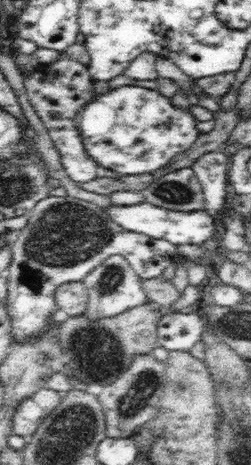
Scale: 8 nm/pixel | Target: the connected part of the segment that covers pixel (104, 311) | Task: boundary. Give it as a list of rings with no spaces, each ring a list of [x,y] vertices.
[[[112,255],[99,267],[86,275],[83,280],[89,293],[88,307],[82,315],[88,322],[96,322],[103,318],[112,318],[124,311],[150,303],[142,288],[143,280],[135,273],[128,261],[121,255]]]

